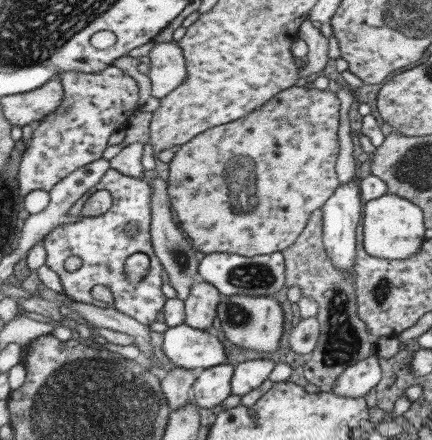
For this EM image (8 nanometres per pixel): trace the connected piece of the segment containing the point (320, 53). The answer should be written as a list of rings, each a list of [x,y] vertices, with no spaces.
[[[304,21],[299,25],[297,30],[298,38],[305,42],[307,46],[307,54],[305,65],[298,68],[298,75],[305,78],[309,74],[315,74],[322,70],[327,64],[327,44],[328,40],[319,33],[319,29],[311,26],[309,21]]]

